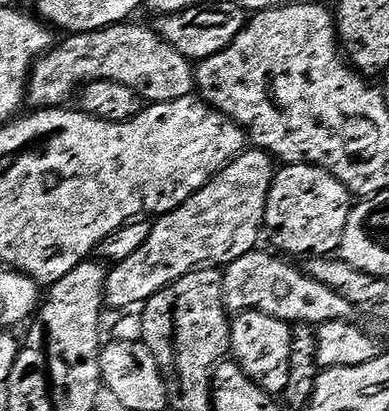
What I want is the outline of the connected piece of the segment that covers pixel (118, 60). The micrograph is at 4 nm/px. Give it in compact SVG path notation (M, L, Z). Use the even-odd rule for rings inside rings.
M135 23L114 24L96 32L77 32L68 35L64 44L56 43L35 61L27 82L26 103L35 110L66 105L70 101L67 99L71 95L72 99L80 86L91 84L94 80L112 80L129 86L136 96L151 104L187 100L195 92L192 61L177 54L173 46L159 37L154 27L142 28Z

